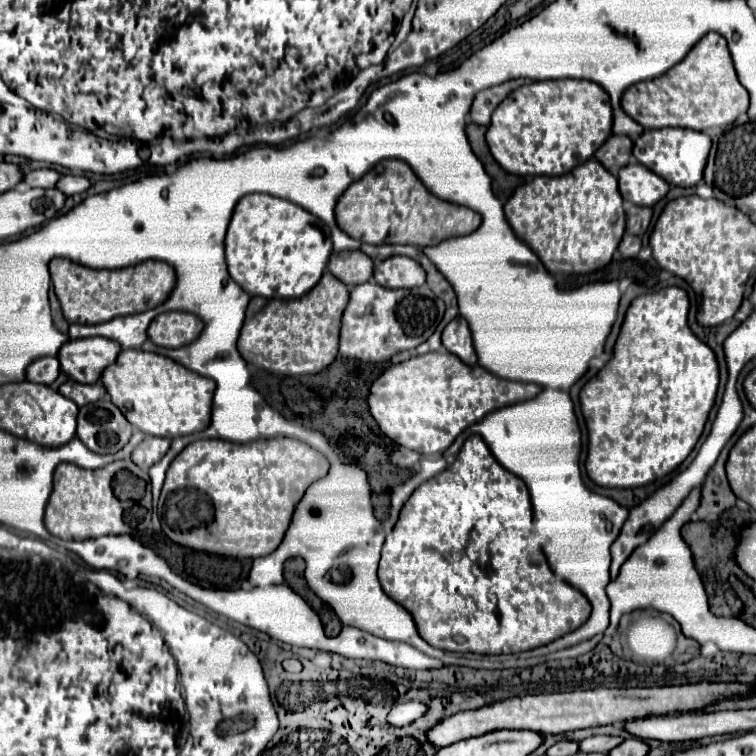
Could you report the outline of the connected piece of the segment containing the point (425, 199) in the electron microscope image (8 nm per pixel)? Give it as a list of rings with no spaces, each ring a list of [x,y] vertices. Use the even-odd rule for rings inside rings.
[[[382,160],[382,162],[378,162],[366,176],[356,180],[338,198],[334,212],[336,212],[336,224],[340,226],[340,230],[344,230],[354,240],[368,242],[368,244],[412,244],[412,246],[418,246],[418,248],[440,244],[446,238],[470,234],[482,222],[478,212],[474,212],[470,208],[464,208],[464,206],[456,206],[452,202],[444,202],[444,200],[436,198],[434,194],[430,194],[424,188],[424,184],[416,178],[412,168],[402,160]]]

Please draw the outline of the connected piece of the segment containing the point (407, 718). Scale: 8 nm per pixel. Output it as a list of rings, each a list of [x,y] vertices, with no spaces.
[[[406,702],[406,704],[396,704],[390,714],[386,716],[388,724],[392,726],[406,726],[410,722],[414,722],[418,716],[422,716],[426,712],[426,706],[420,702]]]

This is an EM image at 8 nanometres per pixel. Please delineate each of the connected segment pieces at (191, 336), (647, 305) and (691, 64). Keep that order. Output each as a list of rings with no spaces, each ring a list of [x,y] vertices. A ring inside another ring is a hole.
[[[164,312],[148,326],[148,338],[156,346],[180,348],[190,344],[202,332],[202,320],[186,312]]]
[[[664,288],[660,292],[642,294],[638,298],[632,300],[632,304],[626,310],[626,318],[624,324],[620,328],[618,340],[614,344],[614,354],[610,358],[610,362],[596,374],[596,378],[590,378],[584,388],[580,390],[580,404],[582,404],[582,414],[588,426],[588,458],[586,458],[586,472],[588,478],[592,482],[596,482],[598,486],[606,486],[606,488],[636,488],[636,486],[644,486],[648,482],[654,482],[662,476],[666,476],[668,472],[672,472],[678,464],[682,464],[688,454],[692,452],[692,448],[696,446],[704,424],[708,420],[708,412],[714,404],[716,398],[716,390],[718,390],[718,362],[714,352],[702,342],[698,340],[692,330],[686,324],[686,316],[688,316],[688,294],[682,288]]]
[[[710,32],[686,58],[666,74],[630,86],[622,96],[622,110],[644,128],[692,128],[706,130],[722,124],[732,124],[748,110],[748,92],[738,82],[726,40]]]

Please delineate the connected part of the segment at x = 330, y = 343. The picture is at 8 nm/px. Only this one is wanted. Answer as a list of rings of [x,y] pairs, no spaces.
[[[324,272],[320,282],[296,300],[254,296],[238,336],[238,352],[246,362],[278,376],[318,374],[338,356],[340,316],[346,304],[348,288],[330,272]]]

